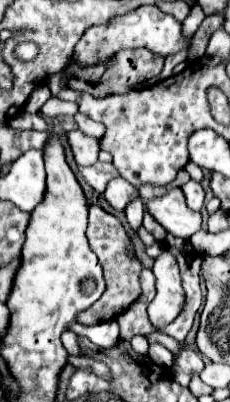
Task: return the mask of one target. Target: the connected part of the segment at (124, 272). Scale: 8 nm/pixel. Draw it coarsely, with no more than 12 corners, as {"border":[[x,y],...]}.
{"border":[[89,206],[87,238],[105,294],[79,324],[117,318],[141,296],[143,262],[121,222]]}

